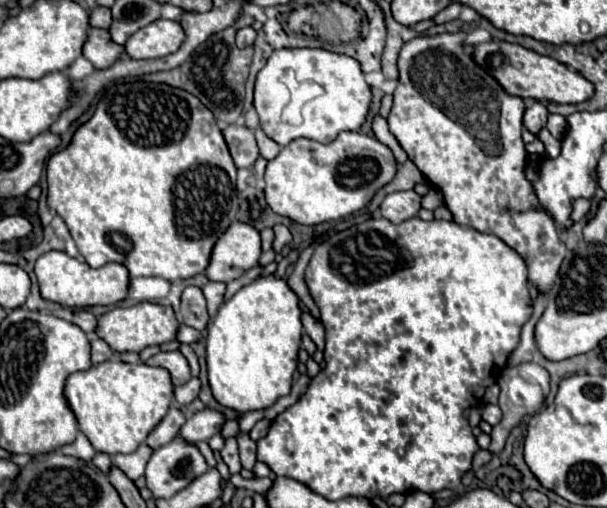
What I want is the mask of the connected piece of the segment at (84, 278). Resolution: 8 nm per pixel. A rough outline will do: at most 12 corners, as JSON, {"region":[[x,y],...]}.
{"region":[[66,252],[34,266],[44,300],[70,308],[110,306],[128,296],[118,262],[90,268]]}

